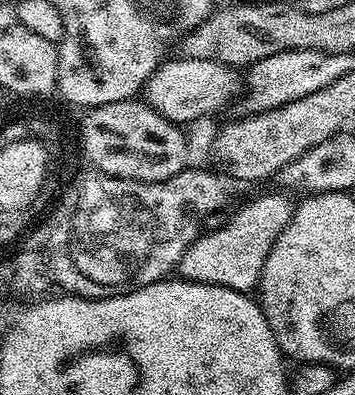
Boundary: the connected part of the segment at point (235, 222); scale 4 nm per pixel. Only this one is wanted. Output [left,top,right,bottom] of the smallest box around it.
[176,190,296,292]

